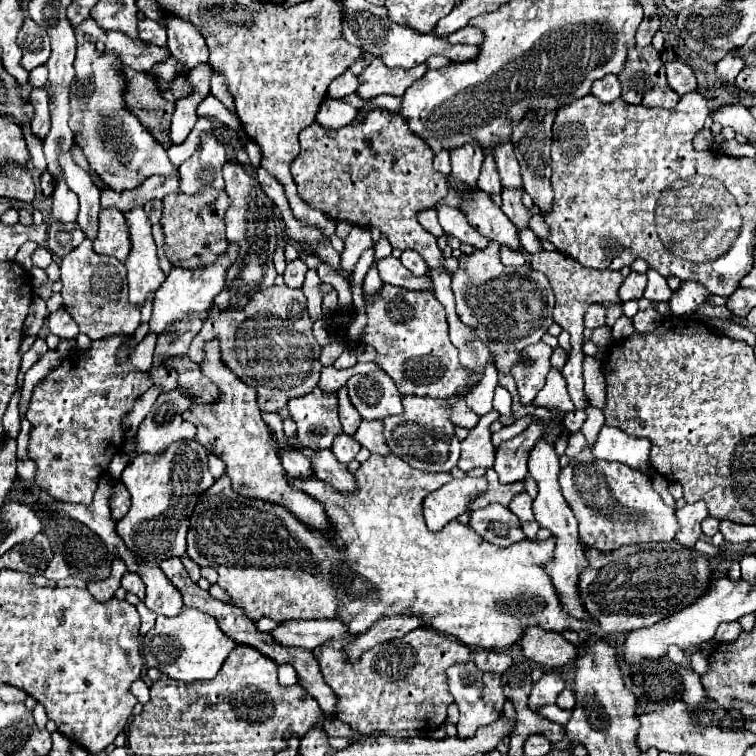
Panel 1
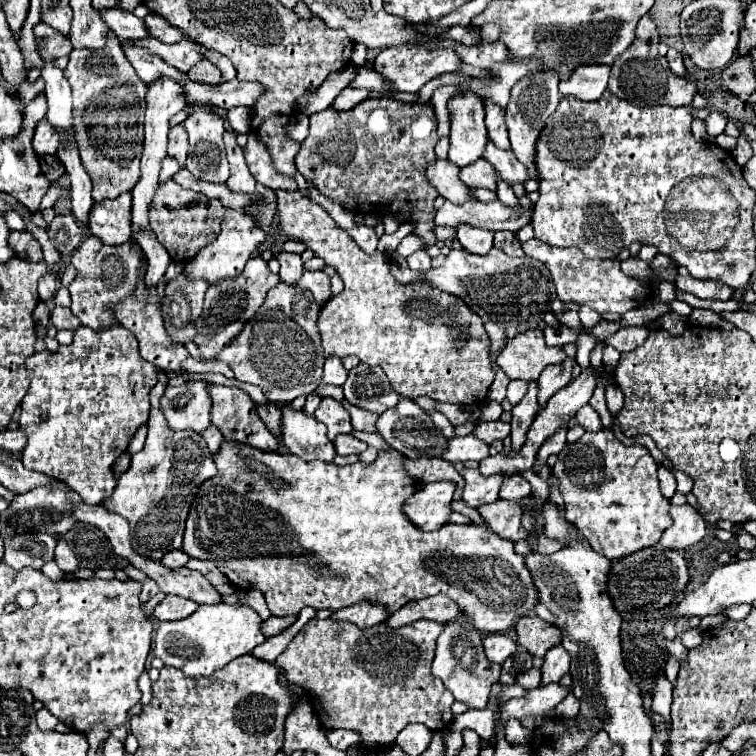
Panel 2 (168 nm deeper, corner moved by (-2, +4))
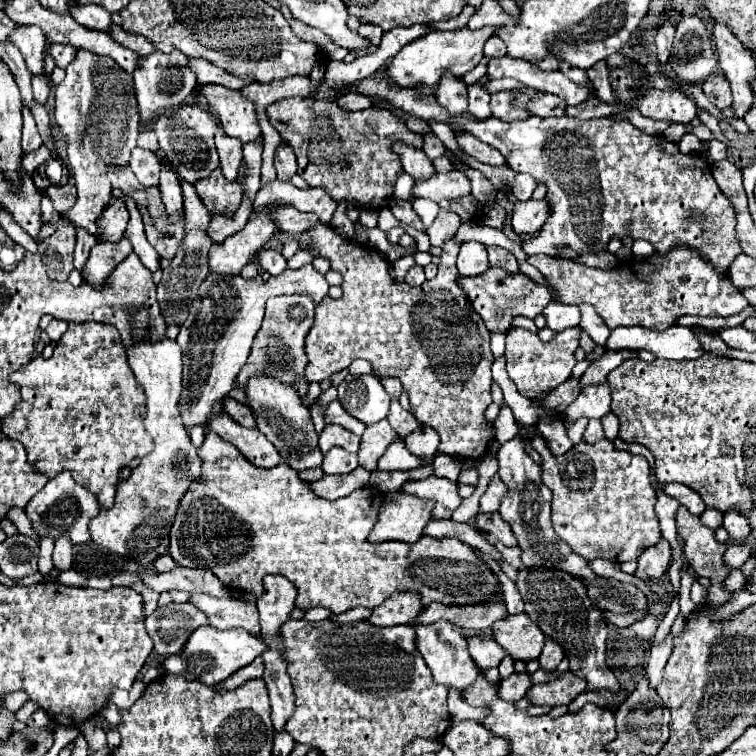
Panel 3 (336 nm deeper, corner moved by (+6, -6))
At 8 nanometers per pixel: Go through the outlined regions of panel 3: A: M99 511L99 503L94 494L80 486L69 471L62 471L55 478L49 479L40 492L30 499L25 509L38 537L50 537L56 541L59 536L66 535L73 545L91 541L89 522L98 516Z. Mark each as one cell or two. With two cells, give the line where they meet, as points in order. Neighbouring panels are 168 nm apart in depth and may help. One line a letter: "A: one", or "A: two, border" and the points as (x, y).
A: one

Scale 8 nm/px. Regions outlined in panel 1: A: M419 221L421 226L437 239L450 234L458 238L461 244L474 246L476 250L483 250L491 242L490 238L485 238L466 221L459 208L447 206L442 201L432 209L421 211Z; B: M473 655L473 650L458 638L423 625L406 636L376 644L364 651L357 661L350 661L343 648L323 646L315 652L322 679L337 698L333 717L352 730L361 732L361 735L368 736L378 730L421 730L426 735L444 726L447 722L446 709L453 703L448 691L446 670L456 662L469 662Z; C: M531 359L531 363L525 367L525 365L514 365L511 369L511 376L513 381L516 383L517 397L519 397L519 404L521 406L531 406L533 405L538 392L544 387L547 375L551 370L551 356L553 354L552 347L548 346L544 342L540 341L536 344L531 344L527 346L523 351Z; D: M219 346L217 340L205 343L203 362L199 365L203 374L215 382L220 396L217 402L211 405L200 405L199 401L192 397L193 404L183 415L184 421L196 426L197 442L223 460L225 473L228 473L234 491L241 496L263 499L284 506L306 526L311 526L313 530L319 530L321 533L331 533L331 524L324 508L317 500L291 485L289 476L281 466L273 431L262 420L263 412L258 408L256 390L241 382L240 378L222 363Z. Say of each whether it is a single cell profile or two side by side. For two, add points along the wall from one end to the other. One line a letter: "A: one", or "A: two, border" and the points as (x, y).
A: two, border (435, 206), (438, 221), (445, 234)
B: one
C: one
D: one

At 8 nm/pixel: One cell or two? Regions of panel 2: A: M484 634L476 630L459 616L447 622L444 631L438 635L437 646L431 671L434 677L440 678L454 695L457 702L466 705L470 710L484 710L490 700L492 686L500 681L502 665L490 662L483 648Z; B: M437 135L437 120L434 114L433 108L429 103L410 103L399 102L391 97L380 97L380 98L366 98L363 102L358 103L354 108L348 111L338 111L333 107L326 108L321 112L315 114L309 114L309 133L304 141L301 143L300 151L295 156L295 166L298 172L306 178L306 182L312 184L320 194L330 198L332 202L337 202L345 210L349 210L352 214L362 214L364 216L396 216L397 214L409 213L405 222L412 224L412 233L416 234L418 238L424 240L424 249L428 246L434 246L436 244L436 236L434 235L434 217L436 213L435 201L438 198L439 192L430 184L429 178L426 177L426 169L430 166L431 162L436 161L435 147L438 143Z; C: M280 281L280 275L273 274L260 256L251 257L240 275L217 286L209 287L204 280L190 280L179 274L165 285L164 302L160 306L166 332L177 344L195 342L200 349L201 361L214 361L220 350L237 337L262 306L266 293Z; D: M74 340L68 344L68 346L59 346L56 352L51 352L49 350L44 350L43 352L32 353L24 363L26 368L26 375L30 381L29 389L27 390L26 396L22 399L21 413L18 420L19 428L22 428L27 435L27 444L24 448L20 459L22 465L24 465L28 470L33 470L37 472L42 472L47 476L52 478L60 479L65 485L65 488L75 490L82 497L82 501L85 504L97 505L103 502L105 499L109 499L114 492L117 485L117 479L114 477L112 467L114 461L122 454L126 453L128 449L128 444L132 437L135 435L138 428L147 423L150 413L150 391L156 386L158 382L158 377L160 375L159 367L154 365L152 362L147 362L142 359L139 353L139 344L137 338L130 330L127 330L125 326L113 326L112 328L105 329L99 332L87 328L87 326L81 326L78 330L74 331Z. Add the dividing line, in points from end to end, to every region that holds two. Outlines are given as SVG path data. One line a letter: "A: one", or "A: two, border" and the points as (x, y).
A: one
B: one
C: two, border (209, 287), (204, 294), (201, 312), (194, 322), (196, 332), (193, 341)
D: one

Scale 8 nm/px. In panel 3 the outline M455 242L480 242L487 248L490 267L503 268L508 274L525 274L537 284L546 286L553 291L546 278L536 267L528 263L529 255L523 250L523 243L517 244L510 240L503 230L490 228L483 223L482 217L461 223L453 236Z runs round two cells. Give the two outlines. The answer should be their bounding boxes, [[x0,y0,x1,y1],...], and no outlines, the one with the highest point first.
[[453,217,553,292],[487,246,519,275]]

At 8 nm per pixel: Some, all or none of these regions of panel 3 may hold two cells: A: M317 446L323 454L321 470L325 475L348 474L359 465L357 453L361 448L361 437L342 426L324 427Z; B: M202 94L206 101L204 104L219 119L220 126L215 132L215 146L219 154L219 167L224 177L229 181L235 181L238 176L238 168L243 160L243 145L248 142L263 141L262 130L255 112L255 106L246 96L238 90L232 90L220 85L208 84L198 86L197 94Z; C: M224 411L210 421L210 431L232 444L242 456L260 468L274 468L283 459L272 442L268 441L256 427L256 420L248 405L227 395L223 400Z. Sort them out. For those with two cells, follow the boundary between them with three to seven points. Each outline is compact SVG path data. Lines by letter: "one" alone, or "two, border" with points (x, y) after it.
A: two, border (356, 453), (348, 451), (343, 447), (334, 446), (323, 455)
B: two, border (219, 126), (227, 135), (238, 139), (243, 144)
C: two, border (224, 411), (243, 426), (254, 427)

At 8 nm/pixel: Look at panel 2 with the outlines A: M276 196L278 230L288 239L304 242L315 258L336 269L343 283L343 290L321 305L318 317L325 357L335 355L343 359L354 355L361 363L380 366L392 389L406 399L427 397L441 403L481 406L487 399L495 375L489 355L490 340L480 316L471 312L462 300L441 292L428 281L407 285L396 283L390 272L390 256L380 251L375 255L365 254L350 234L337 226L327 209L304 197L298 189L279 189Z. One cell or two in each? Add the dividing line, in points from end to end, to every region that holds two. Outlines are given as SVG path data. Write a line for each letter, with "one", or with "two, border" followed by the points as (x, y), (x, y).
A: one

